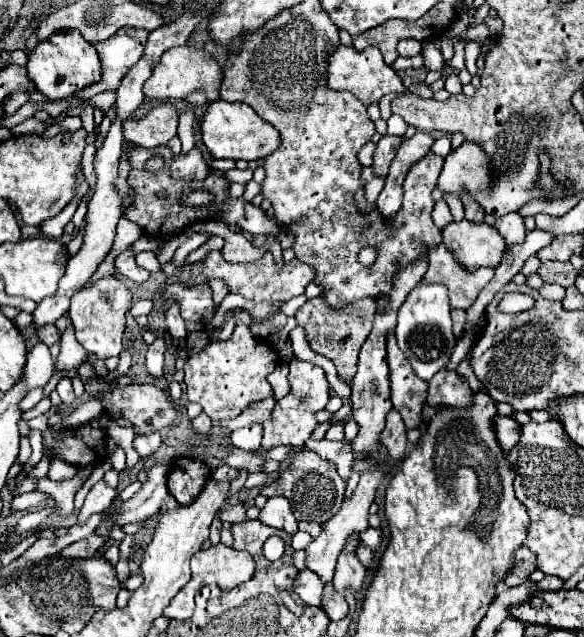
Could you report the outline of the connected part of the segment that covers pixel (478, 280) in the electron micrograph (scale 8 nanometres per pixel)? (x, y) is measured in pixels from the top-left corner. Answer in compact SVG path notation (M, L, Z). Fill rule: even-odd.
M439 244L427 252L429 258L429 270L425 274L427 282L439 282L445 284L451 298L451 308L467 310L479 290L493 278L493 268L479 268L475 272L467 272L445 248L445 244Z

